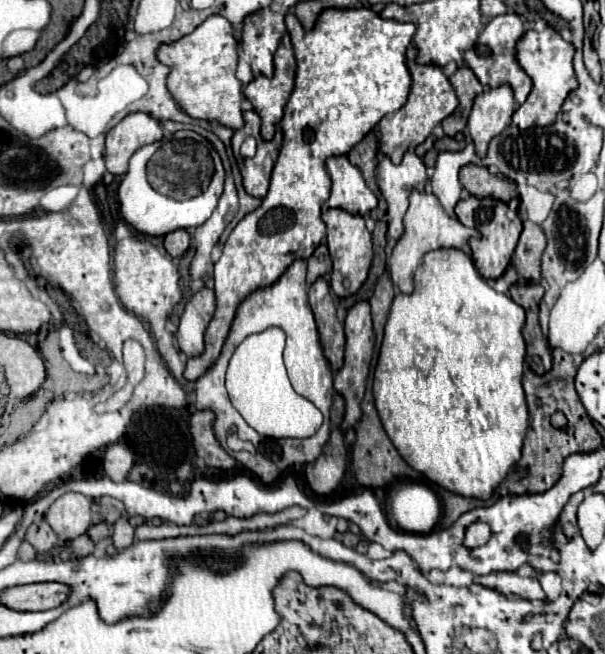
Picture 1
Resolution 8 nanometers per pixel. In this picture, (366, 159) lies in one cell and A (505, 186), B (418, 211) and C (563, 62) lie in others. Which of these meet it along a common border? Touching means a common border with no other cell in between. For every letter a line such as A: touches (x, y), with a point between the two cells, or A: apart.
A: apart
B: apart
C: apart

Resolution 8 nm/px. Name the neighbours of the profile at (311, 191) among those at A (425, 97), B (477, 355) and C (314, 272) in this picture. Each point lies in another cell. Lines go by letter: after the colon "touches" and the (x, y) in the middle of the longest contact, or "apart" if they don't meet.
A: touches (409, 88)
B: apart
C: touches (315, 250)

